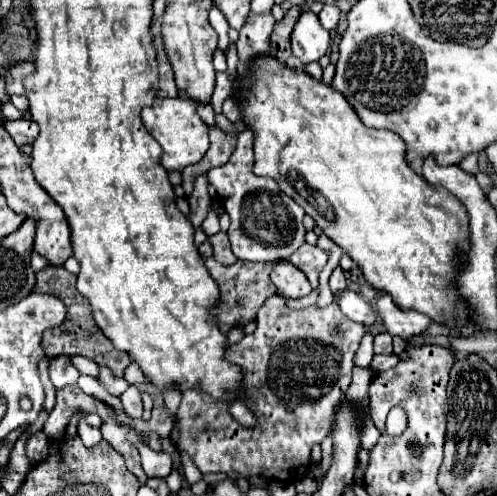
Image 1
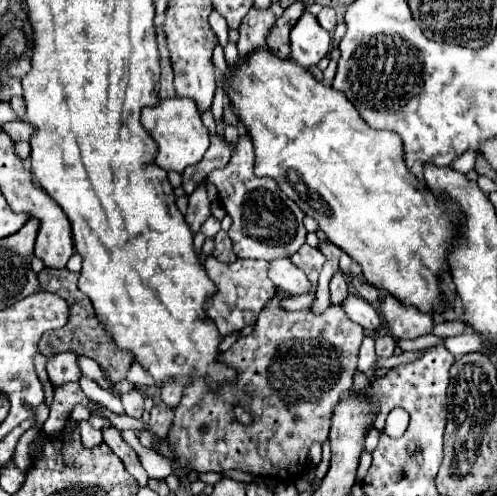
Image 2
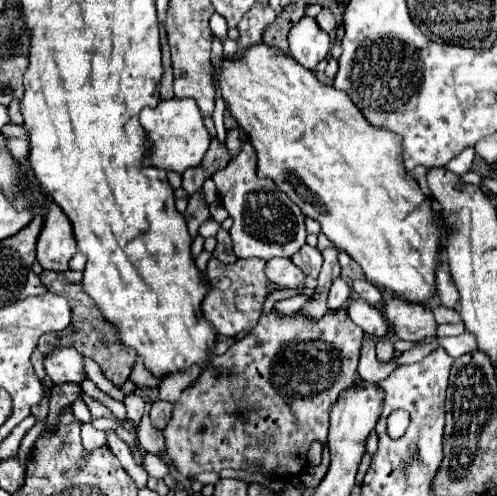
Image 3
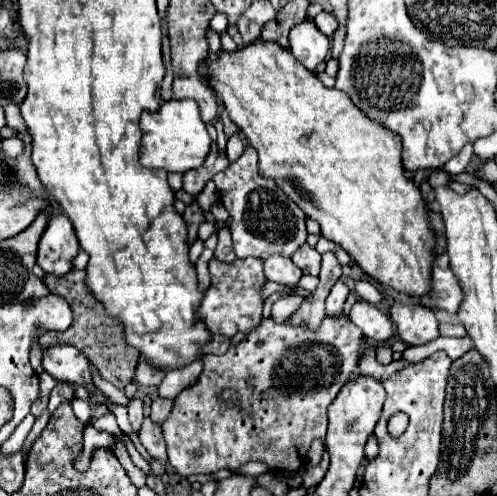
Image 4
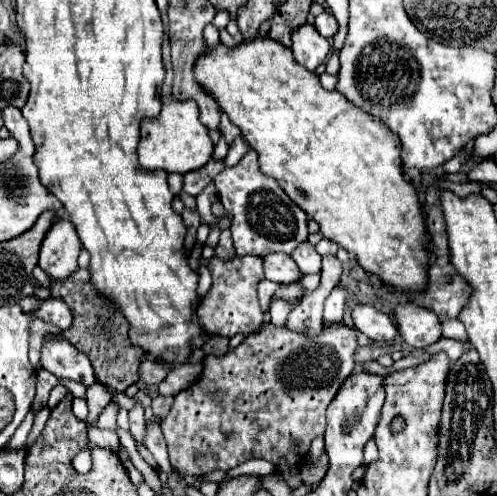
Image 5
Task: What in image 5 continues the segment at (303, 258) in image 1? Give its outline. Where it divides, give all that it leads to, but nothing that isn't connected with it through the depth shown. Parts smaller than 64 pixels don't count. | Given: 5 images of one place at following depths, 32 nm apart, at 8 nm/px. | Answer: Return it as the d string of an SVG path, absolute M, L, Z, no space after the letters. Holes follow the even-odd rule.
M310 242L300 244L300 246L292 252L292 258L294 258L294 262L298 264L298 268L300 268L302 274L316 274L316 272L320 272L320 262L322 262L322 258L320 258L320 254L314 250L314 246L312 246Z

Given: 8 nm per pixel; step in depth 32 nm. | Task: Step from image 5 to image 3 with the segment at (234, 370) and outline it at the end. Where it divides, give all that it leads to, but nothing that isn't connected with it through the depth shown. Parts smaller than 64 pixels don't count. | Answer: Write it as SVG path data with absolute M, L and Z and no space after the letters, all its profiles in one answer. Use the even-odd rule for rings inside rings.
M344 310L326 312L318 322L310 322L300 314L284 318L278 318L274 312L262 314L258 326L240 342L234 342L226 354L208 356L200 378L188 386L174 404L172 418L164 426L170 464L184 476L220 472L222 468L244 470L250 464L260 464L264 472L280 478L296 476L306 468L310 444L314 440L326 442L330 406L346 386L356 382L362 340L362 328L358 328Z

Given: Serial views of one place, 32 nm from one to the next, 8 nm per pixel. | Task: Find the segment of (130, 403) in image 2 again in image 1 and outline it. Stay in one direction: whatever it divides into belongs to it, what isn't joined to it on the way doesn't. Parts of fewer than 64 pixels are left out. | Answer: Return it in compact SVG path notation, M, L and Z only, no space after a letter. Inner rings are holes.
M130 386L124 394L120 394L120 400L124 404L124 412L132 418L142 418L142 398L136 386Z

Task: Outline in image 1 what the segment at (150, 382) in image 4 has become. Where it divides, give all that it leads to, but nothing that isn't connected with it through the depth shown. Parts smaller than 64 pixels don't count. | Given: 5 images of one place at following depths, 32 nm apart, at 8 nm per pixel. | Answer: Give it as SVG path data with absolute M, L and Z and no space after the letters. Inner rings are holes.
M132 362L132 364L126 368L124 378L126 378L130 384L134 384L134 386L140 386L140 384L148 384L148 382L150 382L150 380L144 376L144 372L140 370L140 366L138 366L136 362Z

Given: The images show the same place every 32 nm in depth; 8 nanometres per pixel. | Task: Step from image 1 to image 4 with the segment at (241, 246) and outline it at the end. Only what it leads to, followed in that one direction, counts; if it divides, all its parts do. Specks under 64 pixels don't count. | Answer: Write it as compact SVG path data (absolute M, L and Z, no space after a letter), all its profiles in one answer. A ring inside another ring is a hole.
M246 146L244 154L226 170L214 176L220 202L230 212L234 252L238 258L256 256L268 258L272 254L292 256L306 242L306 214L276 186L272 178L264 178L258 172L258 154L252 146Z

